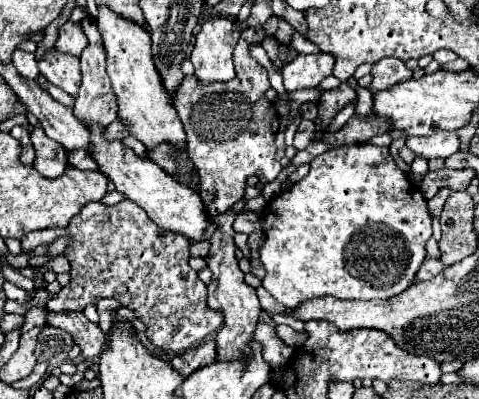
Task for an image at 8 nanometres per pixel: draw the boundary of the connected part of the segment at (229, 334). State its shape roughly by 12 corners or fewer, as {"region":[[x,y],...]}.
{"region":[[209,218],[207,304],[223,312],[217,360],[249,354],[261,306],[237,266],[233,220]]}

